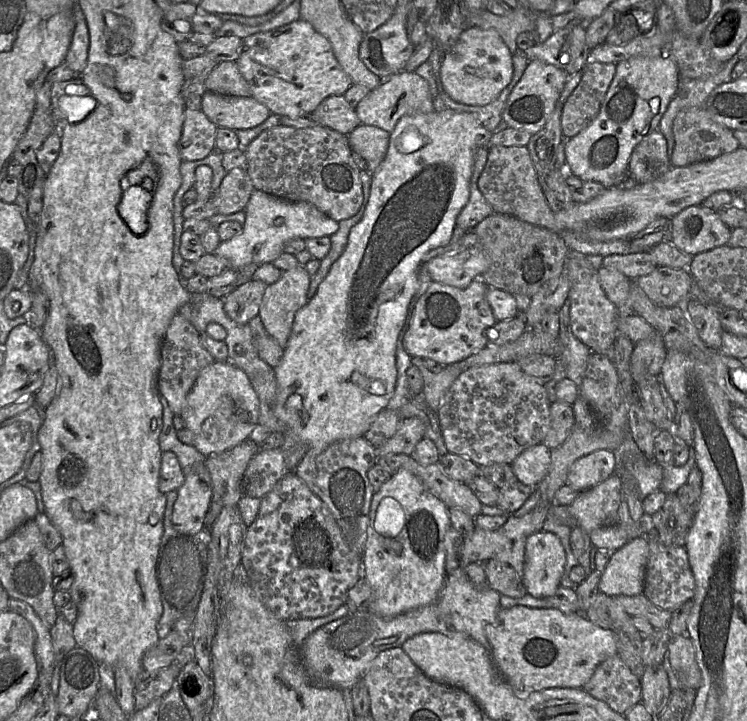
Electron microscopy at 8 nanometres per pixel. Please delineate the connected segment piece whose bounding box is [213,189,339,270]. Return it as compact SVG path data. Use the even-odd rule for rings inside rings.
M256 189L244 210L246 220L242 232L228 241L221 242L213 252L225 259L233 270L240 270L252 263L272 263L284 252L283 246L288 240L330 237L339 227L337 221L310 203L288 201Z

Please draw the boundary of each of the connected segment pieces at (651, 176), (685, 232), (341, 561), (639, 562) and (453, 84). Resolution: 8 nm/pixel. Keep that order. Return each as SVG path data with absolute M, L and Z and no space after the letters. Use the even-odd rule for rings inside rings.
M657 129L647 135L632 151L627 177L637 184L651 182L672 168L667 142Z
M702 205L690 206L671 218L667 241L694 256L726 245L731 233L717 212Z
M293 471L281 478L273 487L273 489L261 498L258 516L254 523L247 529L242 552L241 576L251 584L261 602L277 618L283 621L297 620L302 618L318 618L333 613L340 606L347 602L348 591L361 577L364 577L363 554L357 553L348 545L348 543L343 538L341 530L327 505L318 496L316 496L309 489L306 483L296 475L295 471Z
M645 536L633 539L612 552L602 572L599 591L611 597L642 594L648 555L649 544Z
M468 27L443 56L440 78L444 91L450 98L461 104L472 106L489 104L500 95L512 79L512 55L494 29Z

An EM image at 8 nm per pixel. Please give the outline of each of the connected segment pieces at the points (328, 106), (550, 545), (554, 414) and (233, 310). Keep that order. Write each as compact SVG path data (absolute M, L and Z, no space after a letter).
M343 95L329 96L312 112L321 126L349 135L361 122Z
M542 530L530 535L524 556L527 593L537 599L554 595L564 573L566 555L559 538Z
M556 399L550 406L549 424L542 444L549 449L557 448L568 438L574 423L572 405Z
M249 280L224 297L224 310L236 323L245 325L259 314L260 305L268 285Z

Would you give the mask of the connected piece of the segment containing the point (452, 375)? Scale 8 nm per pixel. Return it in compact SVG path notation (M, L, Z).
M412 357L411 363L417 366L423 375L423 397L427 405L436 413L444 399L445 393L456 378L462 373L457 365L445 365L439 372L432 373L424 366L424 359Z

